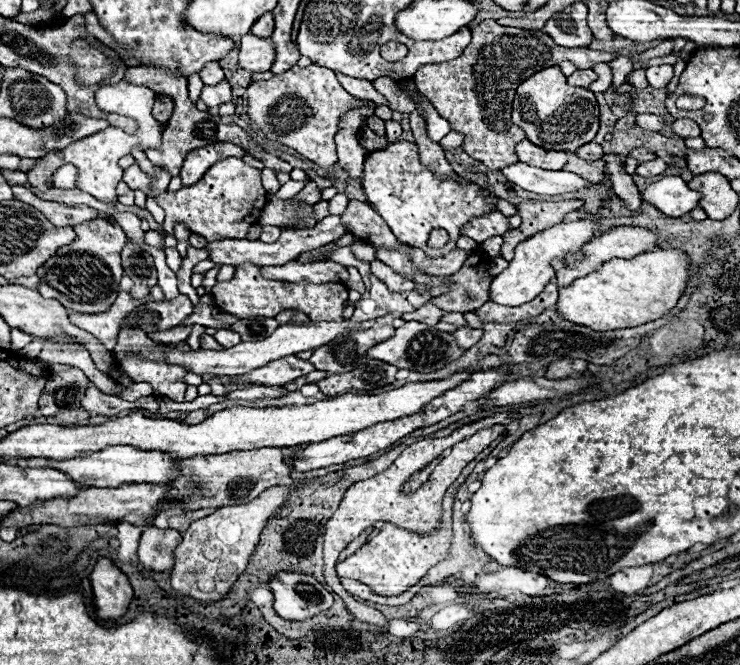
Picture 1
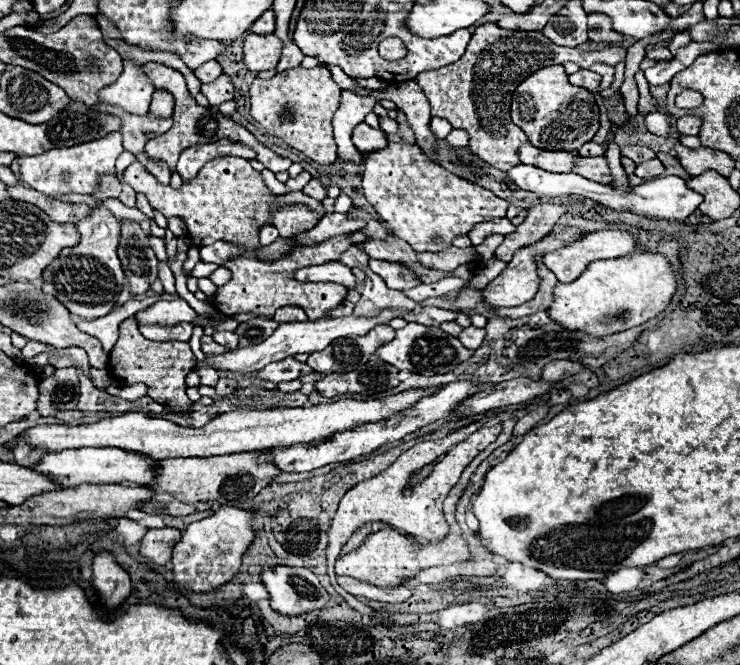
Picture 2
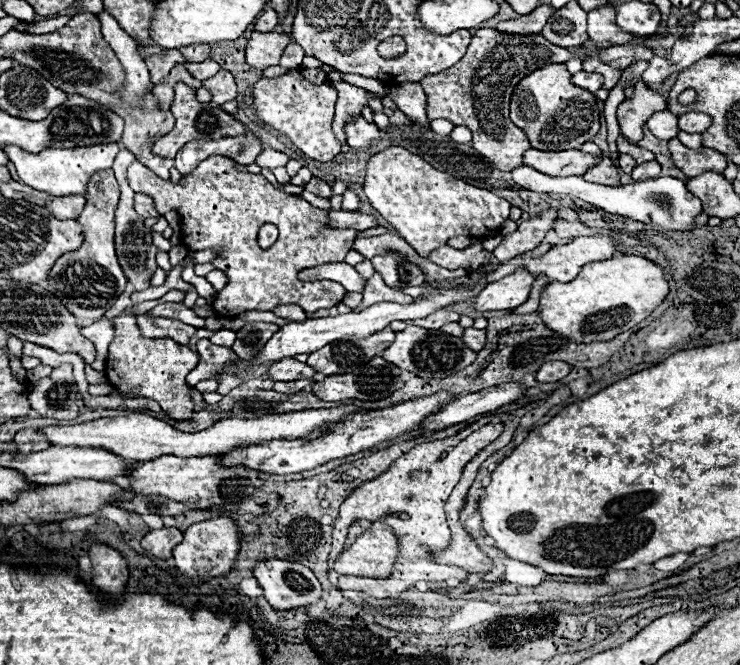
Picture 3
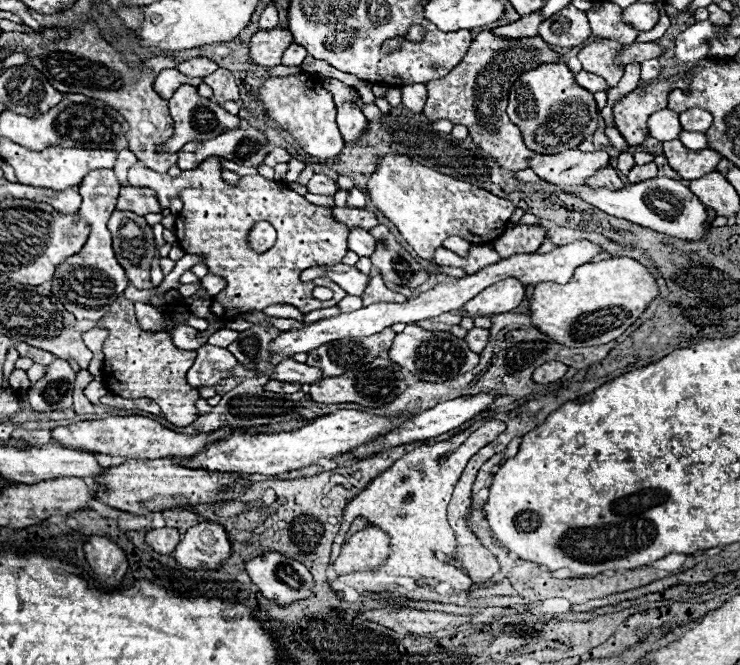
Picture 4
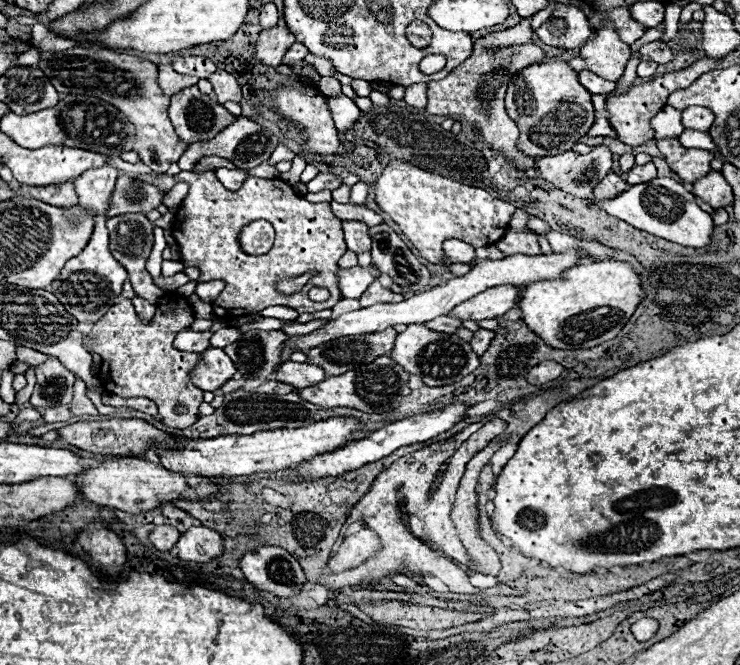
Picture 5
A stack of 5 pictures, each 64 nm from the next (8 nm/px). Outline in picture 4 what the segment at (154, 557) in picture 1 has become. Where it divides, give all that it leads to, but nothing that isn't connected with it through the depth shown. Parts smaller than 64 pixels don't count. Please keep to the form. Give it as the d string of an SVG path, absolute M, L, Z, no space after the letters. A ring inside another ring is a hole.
M154 528L146 534L148 546L152 546L158 554L170 554L180 542L180 532L176 528Z

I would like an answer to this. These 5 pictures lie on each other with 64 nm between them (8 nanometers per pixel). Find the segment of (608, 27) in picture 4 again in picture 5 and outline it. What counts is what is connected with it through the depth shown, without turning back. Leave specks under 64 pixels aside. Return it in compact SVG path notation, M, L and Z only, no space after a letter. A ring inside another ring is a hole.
M614 8L614 10L608 12L608 18L614 22L618 36L626 44L634 44L646 32L646 28L642 28L642 24L638 24L636 20L632 20L628 8Z

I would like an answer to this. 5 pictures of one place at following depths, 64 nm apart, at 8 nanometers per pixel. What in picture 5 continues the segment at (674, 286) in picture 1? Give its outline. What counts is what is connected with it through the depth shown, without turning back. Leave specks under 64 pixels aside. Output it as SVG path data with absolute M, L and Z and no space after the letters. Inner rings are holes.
M600 260L576 264L558 280L540 280L524 286L518 294L518 308L524 324L552 348L584 350L620 334L642 296L640 276L634 274L630 264Z

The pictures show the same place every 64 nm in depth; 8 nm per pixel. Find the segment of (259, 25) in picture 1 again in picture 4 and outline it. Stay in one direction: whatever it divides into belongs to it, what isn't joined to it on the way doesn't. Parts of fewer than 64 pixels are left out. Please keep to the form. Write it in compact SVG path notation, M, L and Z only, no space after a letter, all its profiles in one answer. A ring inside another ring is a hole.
M270 4L264 8L262 16L260 16L260 30L272 30L278 26L278 12L276 8Z

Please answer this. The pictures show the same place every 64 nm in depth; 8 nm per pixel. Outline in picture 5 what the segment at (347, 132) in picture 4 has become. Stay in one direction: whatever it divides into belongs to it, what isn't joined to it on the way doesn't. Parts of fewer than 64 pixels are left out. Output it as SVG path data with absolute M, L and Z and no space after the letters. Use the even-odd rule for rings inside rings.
M344 94L328 96L328 108L332 112L332 120L338 130L350 130L360 116L360 110L356 108L356 104Z

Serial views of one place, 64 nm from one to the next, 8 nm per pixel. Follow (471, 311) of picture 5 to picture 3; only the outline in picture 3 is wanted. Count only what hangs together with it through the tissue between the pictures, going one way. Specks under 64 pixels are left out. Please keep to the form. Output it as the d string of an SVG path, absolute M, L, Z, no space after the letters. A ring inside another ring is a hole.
M518 270L510 276L504 276L502 280L488 284L472 300L474 310L478 314L494 312L494 310L514 310L528 300L532 282L534 282L534 278L526 270Z

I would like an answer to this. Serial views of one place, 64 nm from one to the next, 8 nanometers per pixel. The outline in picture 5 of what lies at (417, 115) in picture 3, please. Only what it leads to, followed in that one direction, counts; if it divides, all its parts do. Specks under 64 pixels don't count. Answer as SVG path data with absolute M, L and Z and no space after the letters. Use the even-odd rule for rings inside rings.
M418 83L406 88L404 100L414 108L424 108L427 105L427 83Z

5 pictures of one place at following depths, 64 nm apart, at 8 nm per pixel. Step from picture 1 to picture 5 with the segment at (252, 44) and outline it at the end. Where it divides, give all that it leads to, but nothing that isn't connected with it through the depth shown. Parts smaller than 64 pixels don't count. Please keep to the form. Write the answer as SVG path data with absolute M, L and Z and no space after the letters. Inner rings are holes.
M286 26L262 30L256 42L256 58L266 66L280 66L282 56L294 44L294 34Z

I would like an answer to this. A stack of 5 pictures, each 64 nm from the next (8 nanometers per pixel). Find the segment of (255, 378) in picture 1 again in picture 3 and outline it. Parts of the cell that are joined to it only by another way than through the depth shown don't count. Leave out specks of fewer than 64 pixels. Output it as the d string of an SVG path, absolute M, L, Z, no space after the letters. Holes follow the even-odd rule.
M294 358L280 360L268 368L268 376L274 382L296 382L296 380L308 380L316 376L316 370L310 368L304 362L298 362Z

